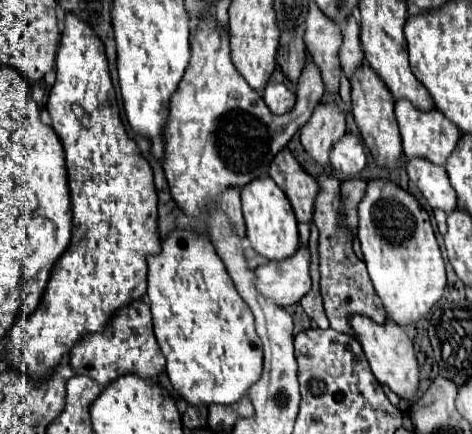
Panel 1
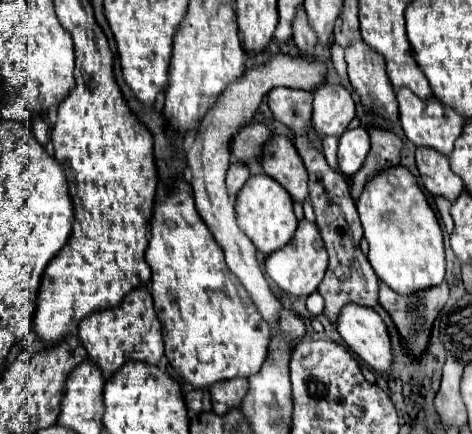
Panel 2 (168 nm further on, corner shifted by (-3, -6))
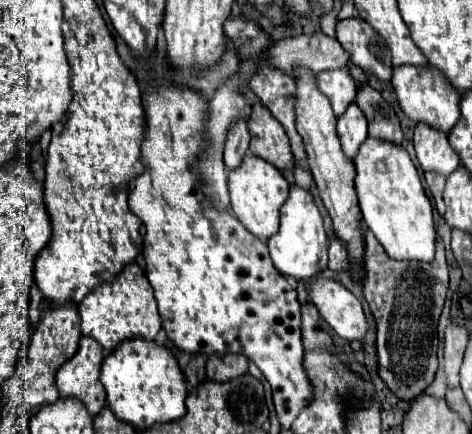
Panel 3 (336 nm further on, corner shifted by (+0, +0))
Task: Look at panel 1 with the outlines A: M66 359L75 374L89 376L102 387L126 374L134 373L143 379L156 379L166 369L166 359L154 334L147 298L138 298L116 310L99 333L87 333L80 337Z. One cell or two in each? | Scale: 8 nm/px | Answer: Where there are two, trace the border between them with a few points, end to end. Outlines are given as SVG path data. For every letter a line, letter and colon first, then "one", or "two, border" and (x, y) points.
A: one

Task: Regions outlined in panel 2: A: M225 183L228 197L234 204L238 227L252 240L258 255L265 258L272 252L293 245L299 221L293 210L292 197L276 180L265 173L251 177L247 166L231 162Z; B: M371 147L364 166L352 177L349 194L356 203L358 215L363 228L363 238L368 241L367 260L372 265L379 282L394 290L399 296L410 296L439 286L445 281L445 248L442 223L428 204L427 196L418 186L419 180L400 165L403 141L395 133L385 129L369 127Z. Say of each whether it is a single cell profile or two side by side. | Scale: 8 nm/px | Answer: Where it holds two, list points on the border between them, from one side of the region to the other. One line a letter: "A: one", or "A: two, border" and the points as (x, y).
A: two, border (250, 176), (237, 192), (234, 203)
B: two, border (399, 165), (393, 165), (374, 175), (363, 186), (356, 203)

